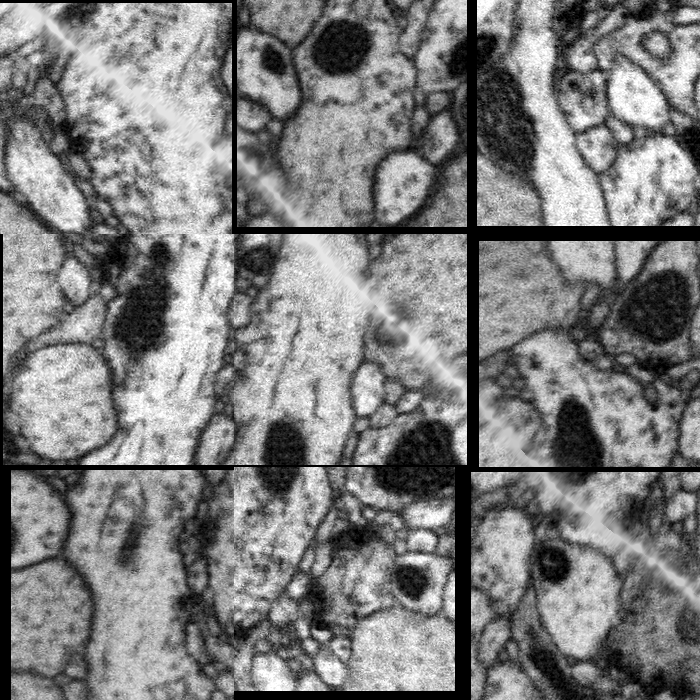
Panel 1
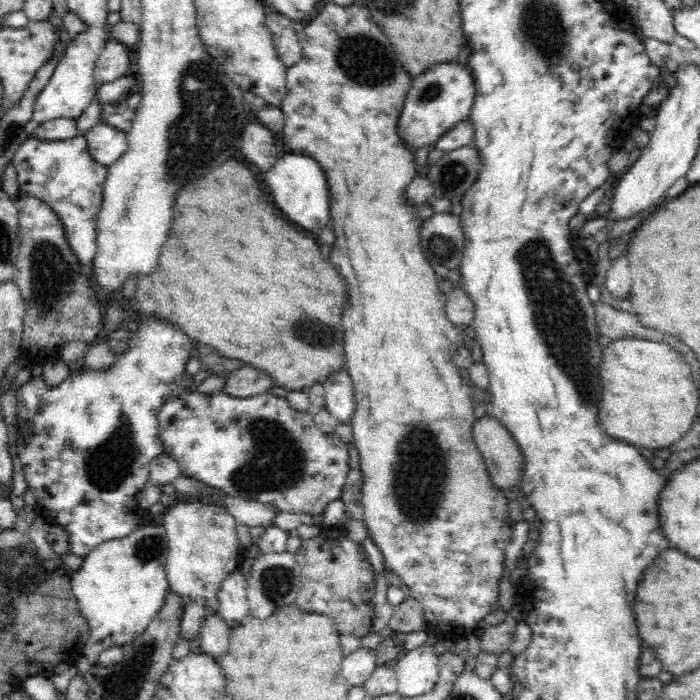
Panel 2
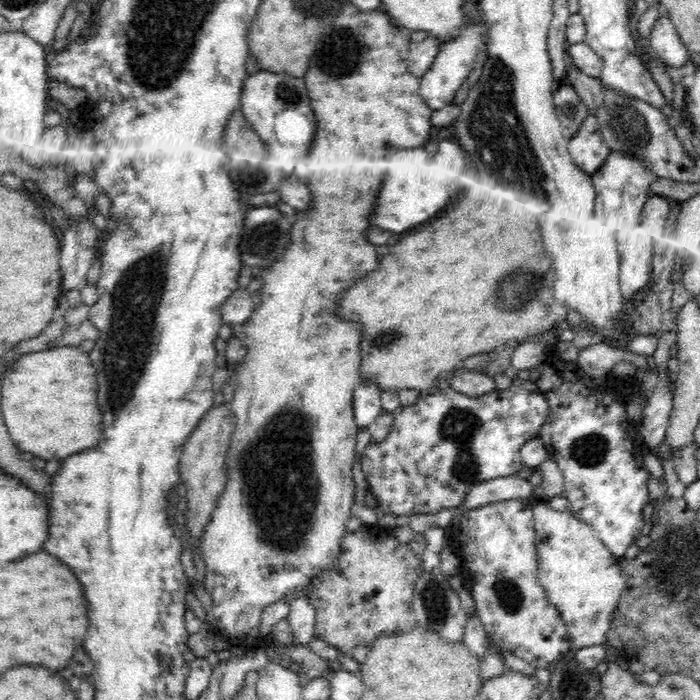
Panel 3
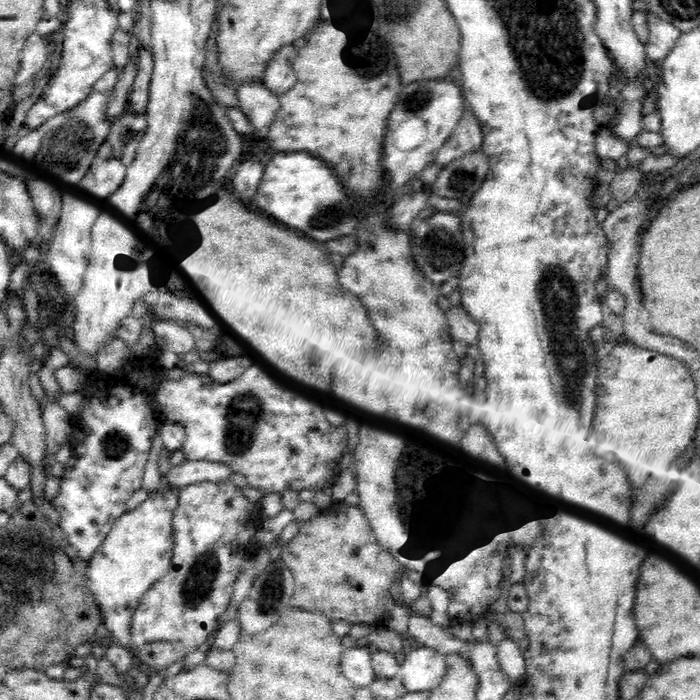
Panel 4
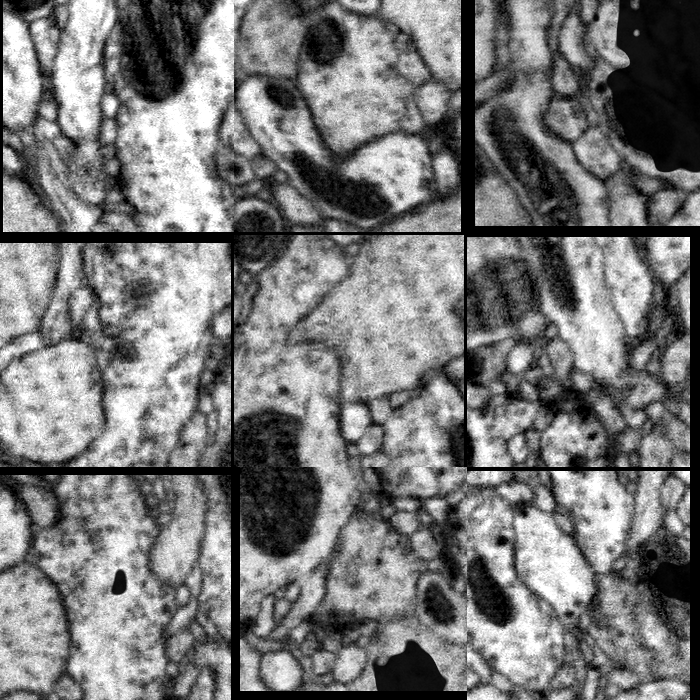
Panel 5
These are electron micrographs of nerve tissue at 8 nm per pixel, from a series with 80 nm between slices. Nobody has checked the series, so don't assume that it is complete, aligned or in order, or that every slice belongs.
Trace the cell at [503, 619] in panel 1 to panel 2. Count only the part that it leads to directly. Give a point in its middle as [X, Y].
[214, 636]

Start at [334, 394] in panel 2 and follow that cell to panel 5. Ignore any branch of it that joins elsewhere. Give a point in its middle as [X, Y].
[356, 418]

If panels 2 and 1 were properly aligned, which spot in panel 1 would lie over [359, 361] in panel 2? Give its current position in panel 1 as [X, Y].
[345, 362]

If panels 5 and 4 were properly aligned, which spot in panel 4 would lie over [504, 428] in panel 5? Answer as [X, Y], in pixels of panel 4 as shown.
[190, 408]

